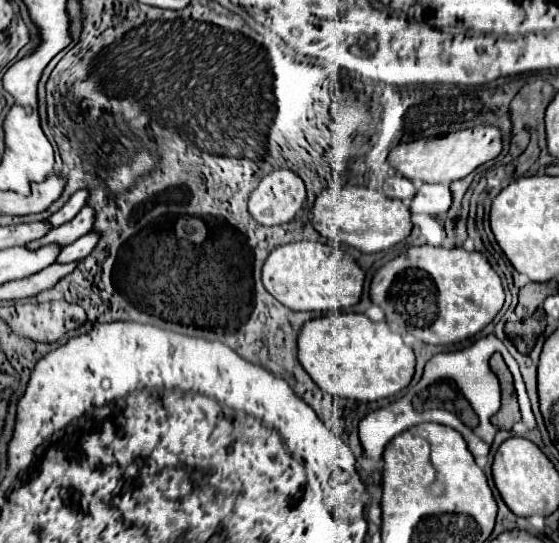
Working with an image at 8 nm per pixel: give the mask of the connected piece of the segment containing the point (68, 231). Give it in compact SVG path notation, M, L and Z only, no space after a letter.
M84 206L84 210L80 210L80 214L76 214L76 218L72 218L70 222L66 222L62 226L56 226L44 238L40 238L40 242L28 244L28 248L34 250L36 246L44 246L48 242L60 242L62 246L72 244L94 228L94 220L96 220L96 210L92 206Z

